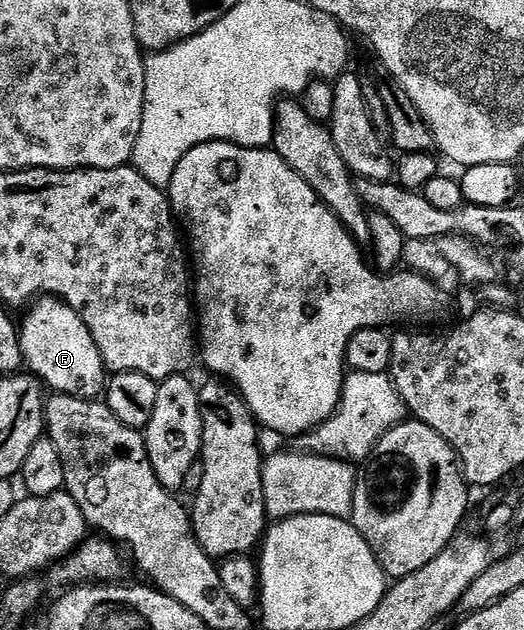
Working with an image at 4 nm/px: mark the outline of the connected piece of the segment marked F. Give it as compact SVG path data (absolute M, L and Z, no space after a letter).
M41 296L27 307L24 323L19 323L24 366L35 374L49 391L68 394L71 398L95 399L105 389L104 361L90 336L90 328L59 298Z

